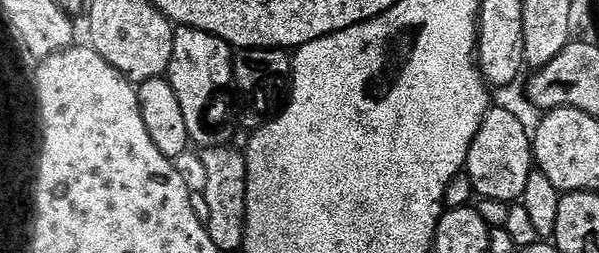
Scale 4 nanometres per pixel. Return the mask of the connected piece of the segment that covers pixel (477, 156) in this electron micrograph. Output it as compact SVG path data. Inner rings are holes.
M490 108L471 143L471 151L465 160L464 172L469 176L474 194L481 199L520 202L527 187L527 179L534 171L530 130L525 130L524 123L511 110Z

